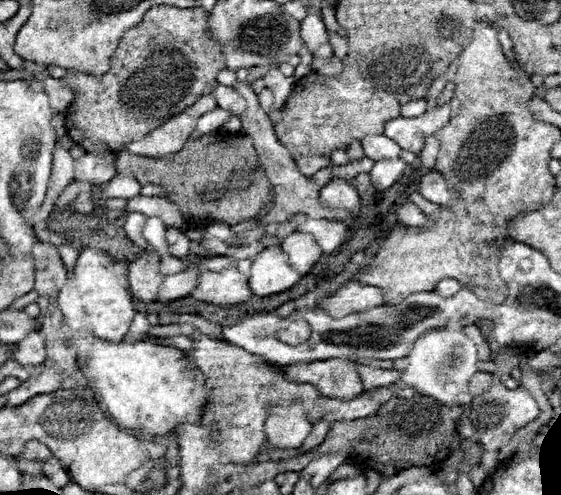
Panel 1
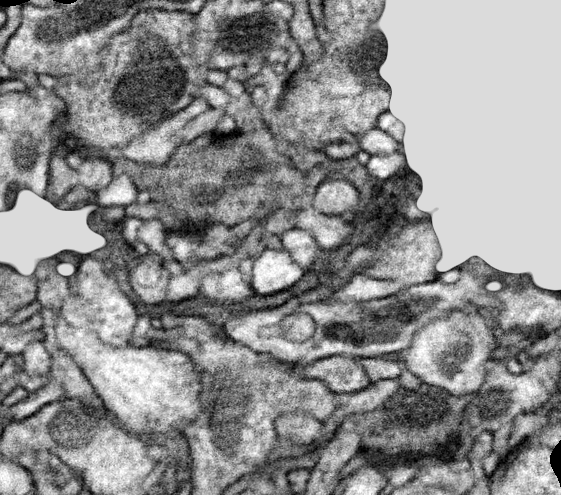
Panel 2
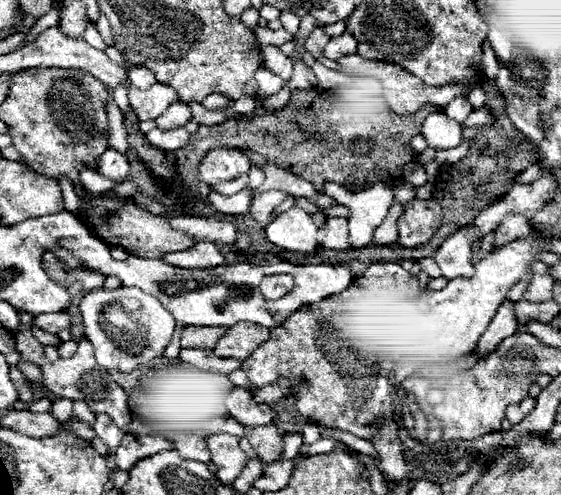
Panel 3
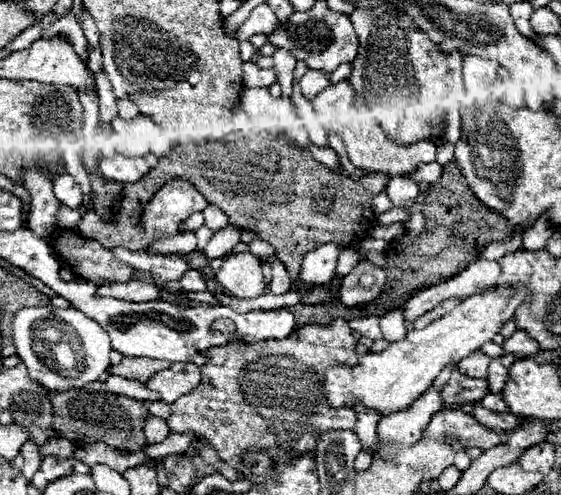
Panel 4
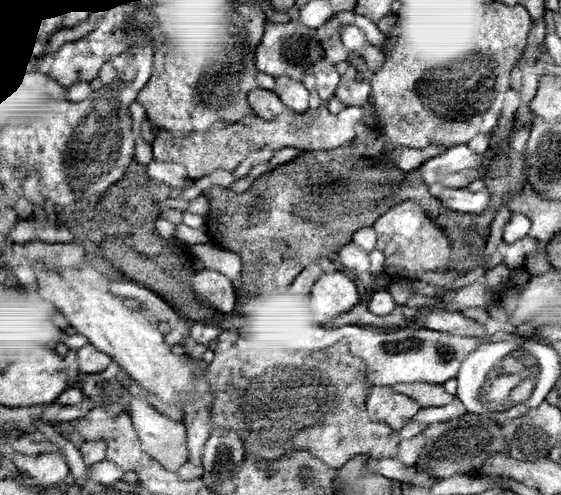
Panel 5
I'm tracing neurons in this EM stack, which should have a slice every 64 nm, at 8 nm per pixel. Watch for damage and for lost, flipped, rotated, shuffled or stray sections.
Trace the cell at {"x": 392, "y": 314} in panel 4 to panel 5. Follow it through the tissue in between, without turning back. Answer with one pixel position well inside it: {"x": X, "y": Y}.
{"x": 178, "y": 334}

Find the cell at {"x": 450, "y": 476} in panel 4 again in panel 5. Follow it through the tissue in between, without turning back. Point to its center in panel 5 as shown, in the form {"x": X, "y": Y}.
{"x": 105, "y": 472}

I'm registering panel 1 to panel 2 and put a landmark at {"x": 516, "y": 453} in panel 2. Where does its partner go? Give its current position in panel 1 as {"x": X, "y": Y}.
{"x": 505, "y": 466}

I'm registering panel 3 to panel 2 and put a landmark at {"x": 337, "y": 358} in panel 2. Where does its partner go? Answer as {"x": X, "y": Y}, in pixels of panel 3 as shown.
{"x": 240, "y": 323}

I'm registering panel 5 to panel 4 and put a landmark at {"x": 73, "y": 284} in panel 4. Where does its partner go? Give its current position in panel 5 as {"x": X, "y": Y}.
{"x": 500, "y": 318}

